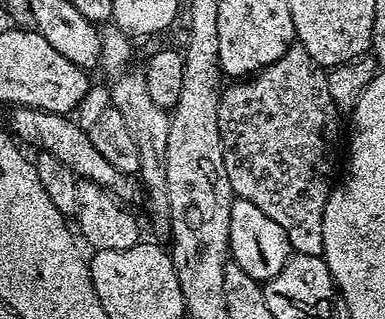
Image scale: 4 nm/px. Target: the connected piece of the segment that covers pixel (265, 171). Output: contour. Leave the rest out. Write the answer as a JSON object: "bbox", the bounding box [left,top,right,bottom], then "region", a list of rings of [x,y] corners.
{"bbox":[219,44,341,256],"region":[[[294,44],[283,54],[282,58],[268,64],[253,76],[230,83],[233,85],[230,87],[228,85],[222,91],[219,102],[219,138],[223,142],[223,162],[227,166],[227,178],[233,187],[234,197],[247,202],[255,202],[255,206],[259,206],[259,210],[263,210],[263,214],[267,214],[271,222],[279,222],[279,226],[283,226],[287,234],[290,249],[296,254],[319,256],[323,253],[323,210],[327,206],[327,198],[331,191],[329,179],[333,176],[333,163],[337,160],[337,135],[341,132],[341,124],[337,121],[339,109],[331,98],[327,76],[328,73],[310,58],[307,50],[303,50],[301,45]]]}

